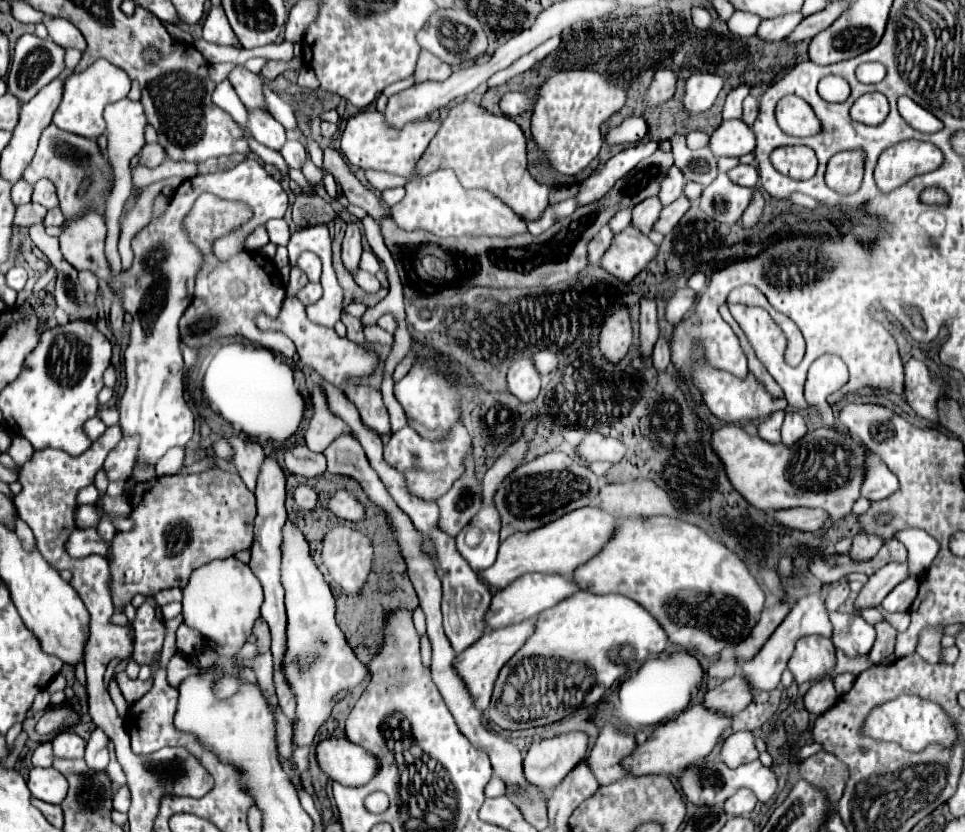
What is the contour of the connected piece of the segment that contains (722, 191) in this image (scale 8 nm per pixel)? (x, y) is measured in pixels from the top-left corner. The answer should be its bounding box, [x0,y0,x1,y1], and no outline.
[699,174,751,224]

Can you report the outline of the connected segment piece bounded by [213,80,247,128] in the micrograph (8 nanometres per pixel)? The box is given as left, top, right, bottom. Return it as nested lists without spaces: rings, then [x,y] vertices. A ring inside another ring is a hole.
[[[223,80],[221,84],[217,84],[217,88],[215,88],[215,92],[213,92],[213,102],[215,102],[219,108],[223,108],[225,112],[229,112],[229,114],[233,116],[233,120],[235,120],[241,128],[247,126],[247,110],[245,110],[245,106],[241,104],[241,100],[239,100],[239,96],[235,94],[235,88],[231,86],[229,80]]]

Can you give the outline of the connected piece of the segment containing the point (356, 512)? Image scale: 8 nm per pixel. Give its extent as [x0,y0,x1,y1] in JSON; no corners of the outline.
[329,490,365,522]

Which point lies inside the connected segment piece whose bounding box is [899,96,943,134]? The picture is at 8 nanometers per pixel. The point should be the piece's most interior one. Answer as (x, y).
(915, 116)

